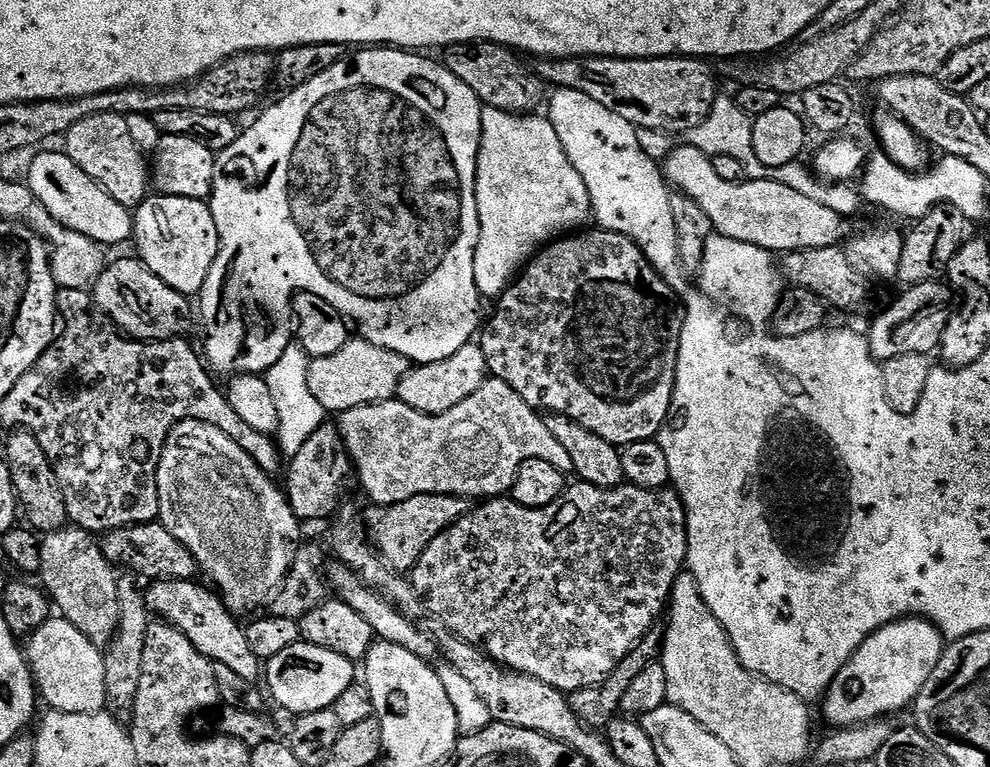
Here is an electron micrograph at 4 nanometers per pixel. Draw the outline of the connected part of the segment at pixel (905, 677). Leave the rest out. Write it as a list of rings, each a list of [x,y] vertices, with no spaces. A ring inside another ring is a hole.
[[[910,616],[907,620],[896,620],[893,624],[882,626],[838,670],[832,685],[822,697],[824,716],[832,723],[833,729],[850,728],[855,724],[862,724],[865,720],[878,720],[891,717],[892,712],[900,712],[907,704],[915,705],[920,698],[922,686],[930,682],[930,674],[934,674],[934,666],[942,658],[946,650],[946,641],[929,620],[921,620],[918,616]]]

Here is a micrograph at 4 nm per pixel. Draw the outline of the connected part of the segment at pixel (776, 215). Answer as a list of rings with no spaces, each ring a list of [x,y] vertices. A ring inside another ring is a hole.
[[[698,146],[673,147],[668,159],[663,161],[662,171],[667,183],[675,191],[688,195],[696,202],[706,212],[706,218],[712,223],[713,229],[726,238],[734,238],[738,242],[750,242],[773,254],[801,252],[811,248],[835,248],[845,239],[845,217],[834,214],[834,210],[826,210],[826,206],[818,206],[818,202],[813,202],[811,198],[798,194],[798,190],[790,190],[790,186],[782,186],[773,180],[748,178],[743,182],[722,182],[722,178],[718,178],[718,174],[714,174],[712,157],[707,156]]]

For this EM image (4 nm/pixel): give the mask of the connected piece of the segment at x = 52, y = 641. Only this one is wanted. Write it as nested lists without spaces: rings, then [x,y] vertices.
[[[51,618],[40,629],[27,637],[26,659],[32,670],[32,678],[41,701],[48,703],[53,712],[66,714],[94,714],[103,712],[106,708],[106,666],[104,653],[94,643],[90,642],[82,630],[70,626],[62,618]]]

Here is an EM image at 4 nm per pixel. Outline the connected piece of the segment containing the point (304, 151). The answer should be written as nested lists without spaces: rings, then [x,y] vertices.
[[[368,46],[363,50],[353,52],[356,52],[353,56],[352,53],[345,55],[344,59],[334,66],[330,66],[330,70],[325,70],[324,73],[318,74],[318,78],[310,78],[310,82],[306,82],[302,86],[291,89],[287,94],[281,95],[284,97],[277,104],[270,105],[249,128],[245,127],[241,131],[240,137],[234,142],[234,146],[222,150],[217,155],[210,207],[214,214],[214,226],[218,230],[220,245],[218,246],[218,254],[214,258],[214,266],[210,266],[210,274],[206,278],[204,289],[200,291],[198,303],[200,303],[200,324],[204,327],[205,334],[208,335],[204,340],[205,349],[203,348],[206,353],[207,363],[213,373],[219,374],[221,372],[224,378],[265,374],[282,358],[294,340],[294,332],[290,327],[290,305],[293,296],[297,292],[309,292],[318,298],[322,298],[322,302],[330,302],[330,306],[334,306],[334,310],[338,310],[345,320],[351,322],[355,327],[356,324],[360,327],[359,335],[363,339],[374,342],[374,346],[394,350],[394,354],[402,354],[416,366],[429,364],[430,362],[442,362],[446,358],[450,358],[450,354],[458,354],[458,350],[462,350],[462,346],[473,343],[474,337],[477,335],[476,300],[479,301],[481,295],[474,282],[474,254],[476,253],[476,243],[480,237],[480,219],[478,218],[478,206],[476,205],[476,159],[480,153],[480,113],[482,111],[480,99],[474,94],[474,90],[470,90],[470,86],[466,86],[466,82],[454,78],[454,74],[450,74],[450,70],[445,68],[443,63],[436,61],[435,64],[434,61],[427,60],[424,57],[427,55],[417,54],[412,50],[401,50],[395,46]]]

